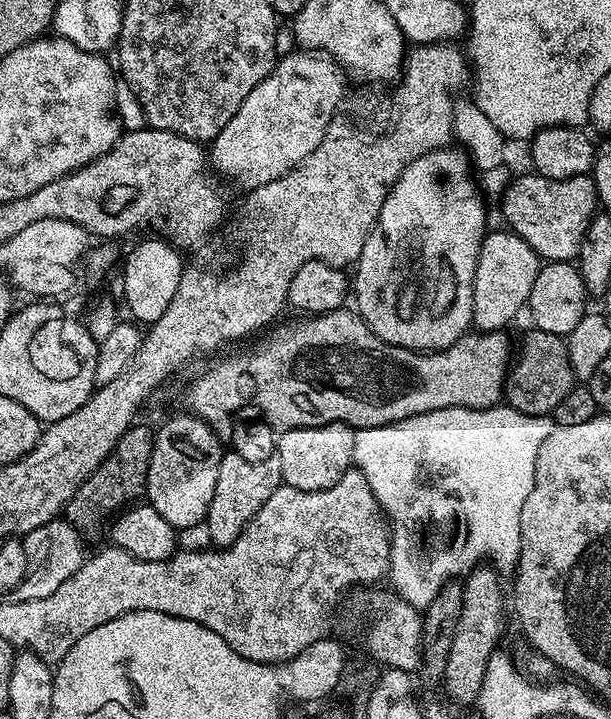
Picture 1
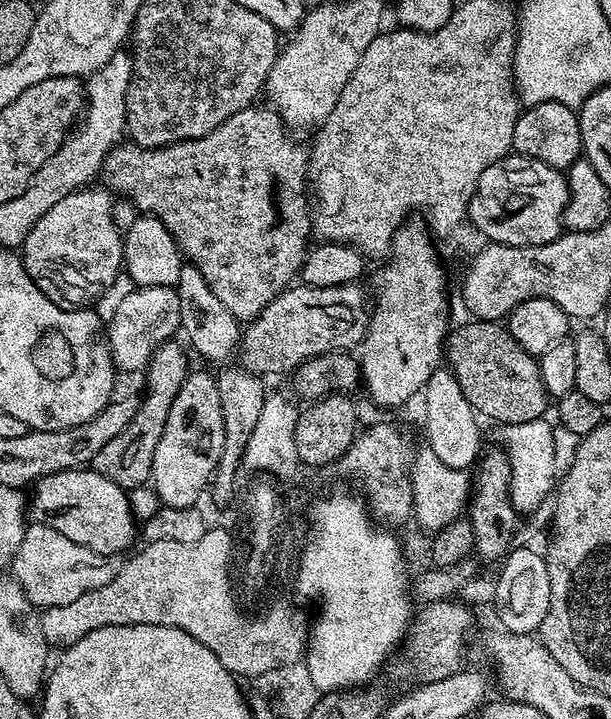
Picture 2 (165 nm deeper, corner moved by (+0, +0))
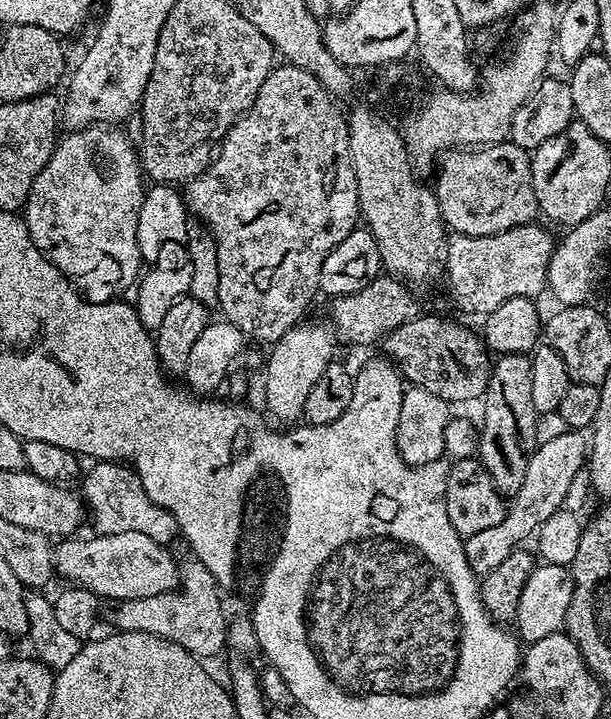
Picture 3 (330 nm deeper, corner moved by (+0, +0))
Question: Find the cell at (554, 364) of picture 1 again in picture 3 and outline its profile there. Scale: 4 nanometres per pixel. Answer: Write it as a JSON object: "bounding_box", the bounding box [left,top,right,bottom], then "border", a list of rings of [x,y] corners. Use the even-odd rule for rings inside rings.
{"bounding_box":[382,314,493,402],"border":[[[421,314],[416,319],[398,326],[392,333],[384,337],[382,347],[384,347],[383,355],[395,364],[396,371],[411,387],[430,390],[430,394],[443,400],[449,402],[455,402],[455,400],[479,401],[488,388],[488,375],[492,373],[493,361],[490,359],[490,353],[483,339],[477,333],[475,336],[470,329],[463,328],[462,325],[455,324],[452,320],[439,320],[436,316]]]}

